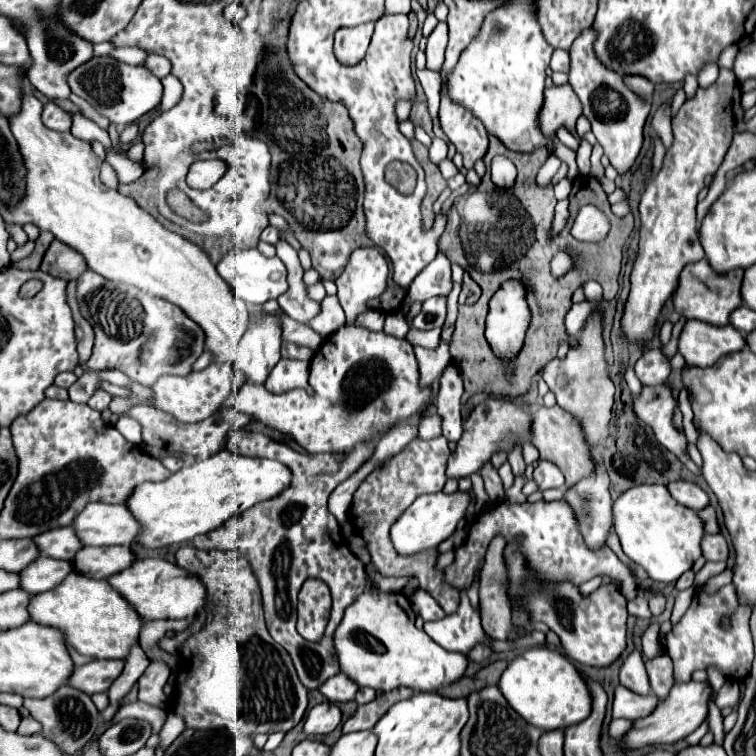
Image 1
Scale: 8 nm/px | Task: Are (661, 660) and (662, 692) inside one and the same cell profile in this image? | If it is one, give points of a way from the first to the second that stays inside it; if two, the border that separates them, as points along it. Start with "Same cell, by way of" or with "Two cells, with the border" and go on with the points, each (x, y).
Same cell, by way of (656, 687)

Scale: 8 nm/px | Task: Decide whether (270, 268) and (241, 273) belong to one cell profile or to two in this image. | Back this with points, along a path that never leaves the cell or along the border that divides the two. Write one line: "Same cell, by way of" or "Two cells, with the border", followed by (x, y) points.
Same cell, by way of (255, 269)

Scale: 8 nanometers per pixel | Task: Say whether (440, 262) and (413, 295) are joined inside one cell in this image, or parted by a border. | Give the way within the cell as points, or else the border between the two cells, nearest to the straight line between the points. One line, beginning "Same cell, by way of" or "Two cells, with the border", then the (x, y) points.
Same cell, by way of (424, 280)

